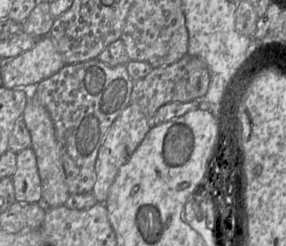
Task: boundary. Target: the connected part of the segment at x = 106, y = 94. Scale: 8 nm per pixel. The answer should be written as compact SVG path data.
M94 58L66 64L36 85L33 98L48 110L53 121L70 194L92 192L99 148L114 120L131 103L133 84L125 64L109 66Z

